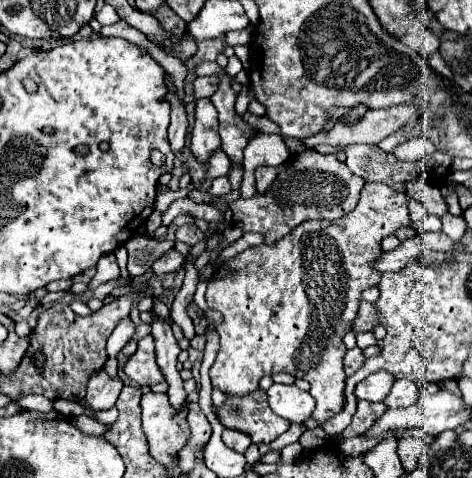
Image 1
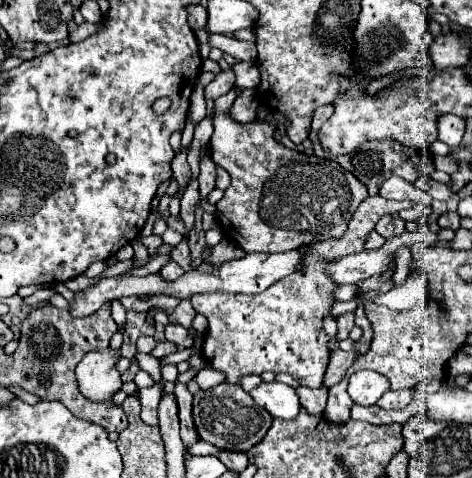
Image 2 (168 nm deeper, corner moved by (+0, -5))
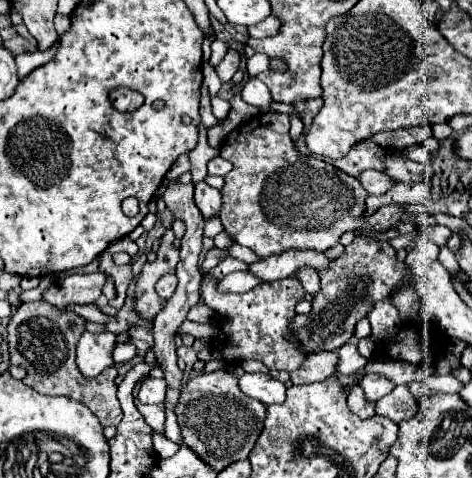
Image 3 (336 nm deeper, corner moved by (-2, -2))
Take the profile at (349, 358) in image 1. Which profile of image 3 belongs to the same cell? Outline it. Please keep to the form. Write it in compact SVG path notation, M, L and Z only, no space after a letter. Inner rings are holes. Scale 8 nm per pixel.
M318 352L318 354L308 354L306 364L302 368L290 372L292 384L310 384L310 382L320 382L328 376L332 376L336 370L338 354L336 352Z

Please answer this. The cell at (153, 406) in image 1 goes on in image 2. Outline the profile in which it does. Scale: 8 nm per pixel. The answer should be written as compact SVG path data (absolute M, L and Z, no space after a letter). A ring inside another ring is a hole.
M160 385L148 387L148 389L140 389L140 403L142 403L142 421L148 425L158 425L158 403L162 397Z

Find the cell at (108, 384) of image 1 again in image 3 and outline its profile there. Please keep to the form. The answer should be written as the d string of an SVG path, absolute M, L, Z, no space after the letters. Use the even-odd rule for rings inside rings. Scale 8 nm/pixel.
M82 332L76 346L76 364L78 370L86 378L98 376L104 368L112 366L112 348L116 344L116 336L112 332Z

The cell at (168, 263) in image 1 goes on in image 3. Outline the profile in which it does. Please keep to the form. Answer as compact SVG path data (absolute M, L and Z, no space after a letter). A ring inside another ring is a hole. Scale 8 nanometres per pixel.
M166 274L166 276L162 276L158 282L156 282L156 294L160 296L160 298L170 298L172 294L174 294L174 288L176 288L176 276L174 274Z

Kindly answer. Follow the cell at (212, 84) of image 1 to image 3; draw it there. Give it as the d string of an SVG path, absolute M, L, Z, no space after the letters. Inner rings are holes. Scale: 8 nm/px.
M228 50L228 54L224 56L224 60L216 68L216 72L218 72L218 76L220 76L222 82L230 82L232 76L234 76L234 72L238 70L238 66L240 66L240 54L236 50Z

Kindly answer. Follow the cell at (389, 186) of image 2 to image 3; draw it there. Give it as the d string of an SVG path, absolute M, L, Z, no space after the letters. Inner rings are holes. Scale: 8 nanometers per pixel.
M366 170L362 172L362 176L358 176L362 188L366 188L368 194L384 194L388 192L388 188L392 186L392 180L384 174L384 172L378 172L378 170Z

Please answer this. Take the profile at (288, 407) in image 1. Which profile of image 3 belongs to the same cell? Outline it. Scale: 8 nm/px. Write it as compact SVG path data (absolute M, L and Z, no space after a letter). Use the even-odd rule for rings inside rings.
M244 372L238 380L240 390L250 396L260 400L262 404L280 404L286 400L286 386L272 378L270 374L248 374Z

